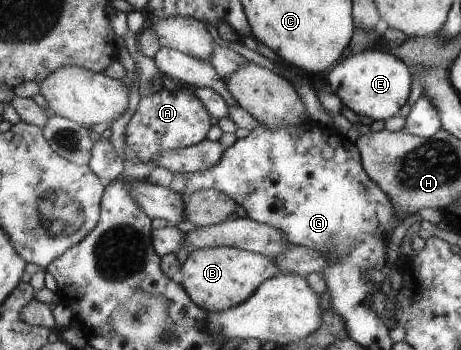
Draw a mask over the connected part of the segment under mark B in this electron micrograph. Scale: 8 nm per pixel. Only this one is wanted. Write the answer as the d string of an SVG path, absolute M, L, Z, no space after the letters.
M229 246L193 250L183 263L181 282L192 301L207 312L226 311L247 301L264 281L282 274L280 267L260 253Z

